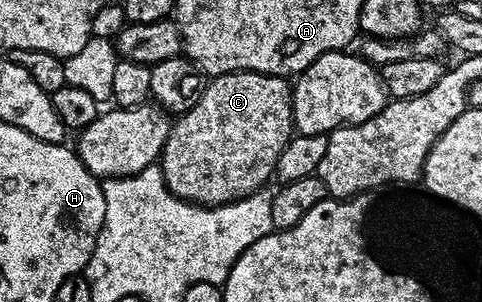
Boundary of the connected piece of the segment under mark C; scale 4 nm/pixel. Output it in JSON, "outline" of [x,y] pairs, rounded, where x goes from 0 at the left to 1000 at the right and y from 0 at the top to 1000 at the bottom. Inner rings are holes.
{"outline":[[[473,238],[461,252],[444,252],[432,268],[436,278],[417,305],[417,321],[402,328],[394,341],[388,364],[373,374],[376,384],[365,387],[363,407],[353,421],[351,454],[334,500],[330,553],[342,613],[355,629],[355,642],[363,642],[376,662],[388,662],[394,675],[413,675],[419,682],[440,682],[446,675],[477,675],[490,662],[500,662],[506,649],[519,649],[523,636],[544,632],[552,619],[550,609],[560,593],[568,593],[575,540],[579,536],[579,510],[587,510],[587,483],[595,483],[595,470],[612,447],[608,417],[608,295],[602,268],[587,252],[564,252],[562,245],[546,245],[544,238]]]}

